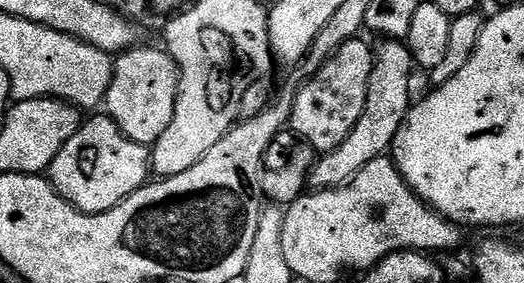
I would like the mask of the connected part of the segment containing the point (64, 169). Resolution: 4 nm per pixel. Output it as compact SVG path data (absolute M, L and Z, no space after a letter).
M109 115L101 116L78 126L48 170L48 180L55 191L81 213L106 213L147 184L152 173L150 149L129 141Z

